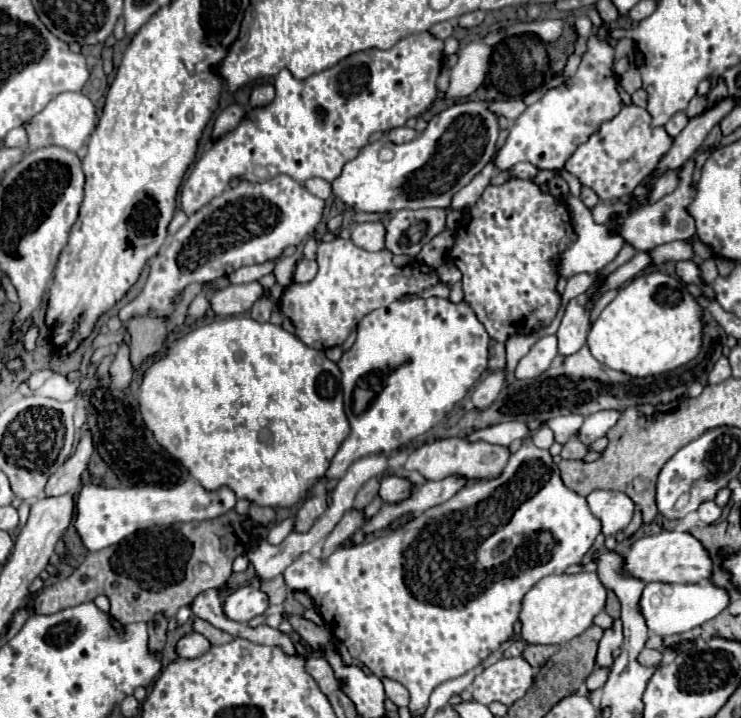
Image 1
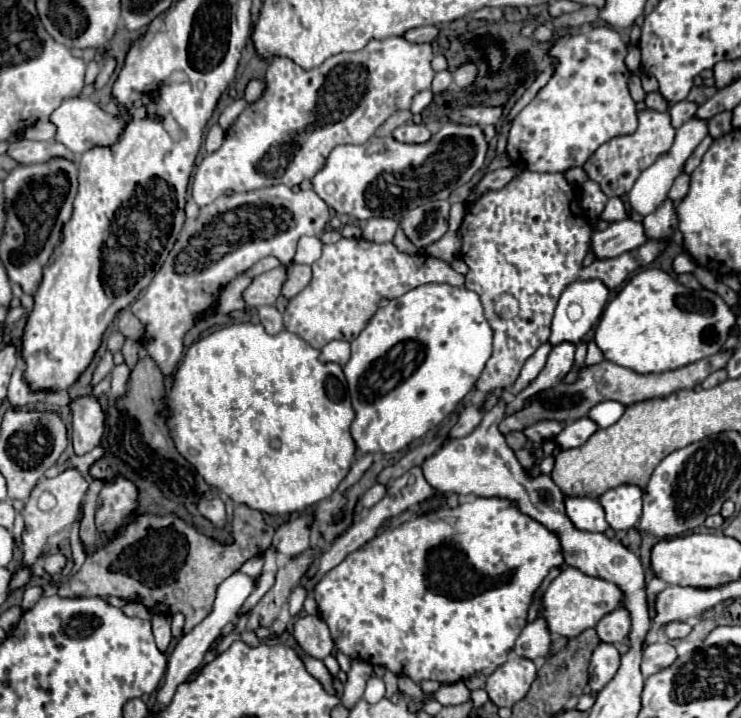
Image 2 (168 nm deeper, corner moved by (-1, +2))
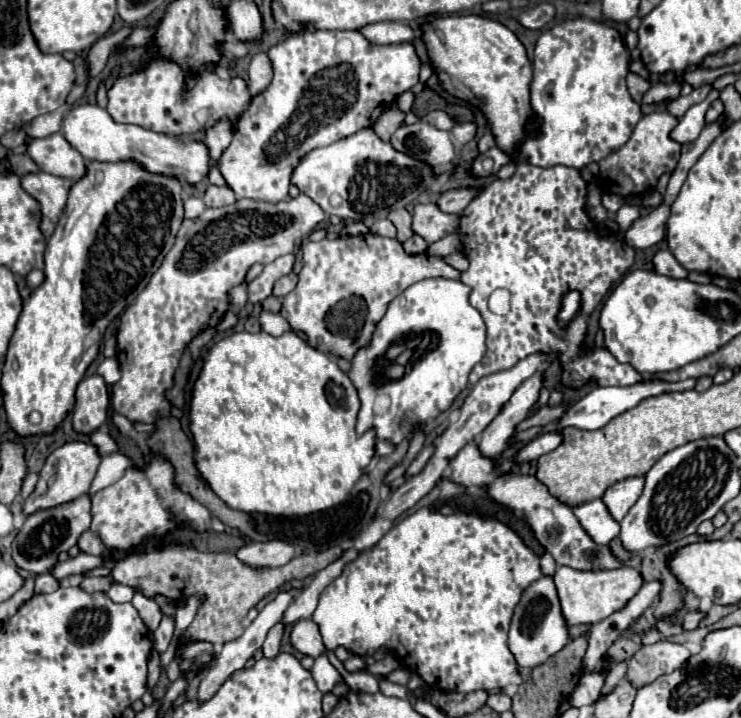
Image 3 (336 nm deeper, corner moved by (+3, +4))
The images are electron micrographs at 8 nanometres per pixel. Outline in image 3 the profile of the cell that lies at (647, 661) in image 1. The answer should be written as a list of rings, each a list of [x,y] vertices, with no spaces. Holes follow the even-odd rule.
[[[660,640],[652,646],[642,646],[628,662],[628,680],[642,688],[654,682],[658,676],[666,672],[674,672],[674,668],[682,668],[682,664],[690,658],[690,652],[670,640]]]

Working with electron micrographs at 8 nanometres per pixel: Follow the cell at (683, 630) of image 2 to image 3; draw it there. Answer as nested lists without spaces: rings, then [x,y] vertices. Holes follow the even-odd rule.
[[[688,612],[688,614],[682,616],[680,624],[682,624],[684,630],[694,630],[694,628],[698,628],[702,618],[704,618],[704,612]]]

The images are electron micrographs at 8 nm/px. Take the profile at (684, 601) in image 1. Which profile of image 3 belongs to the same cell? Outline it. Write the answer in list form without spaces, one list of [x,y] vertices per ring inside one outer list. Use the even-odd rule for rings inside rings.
[[[622,662],[622,664],[616,664],[616,666],[608,672],[608,676],[606,676],[606,682],[604,682],[604,686],[602,686],[602,694],[610,692],[610,688],[614,688],[624,676],[626,676],[626,664],[624,664],[624,662]]]

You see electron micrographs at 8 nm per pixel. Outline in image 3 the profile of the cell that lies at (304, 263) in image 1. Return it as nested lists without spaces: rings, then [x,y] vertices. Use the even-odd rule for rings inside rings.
[[[290,272],[290,274],[282,276],[282,278],[276,282],[276,286],[274,286],[274,296],[282,298],[282,296],[290,294],[290,292],[296,288],[296,284],[298,284],[298,274]]]

